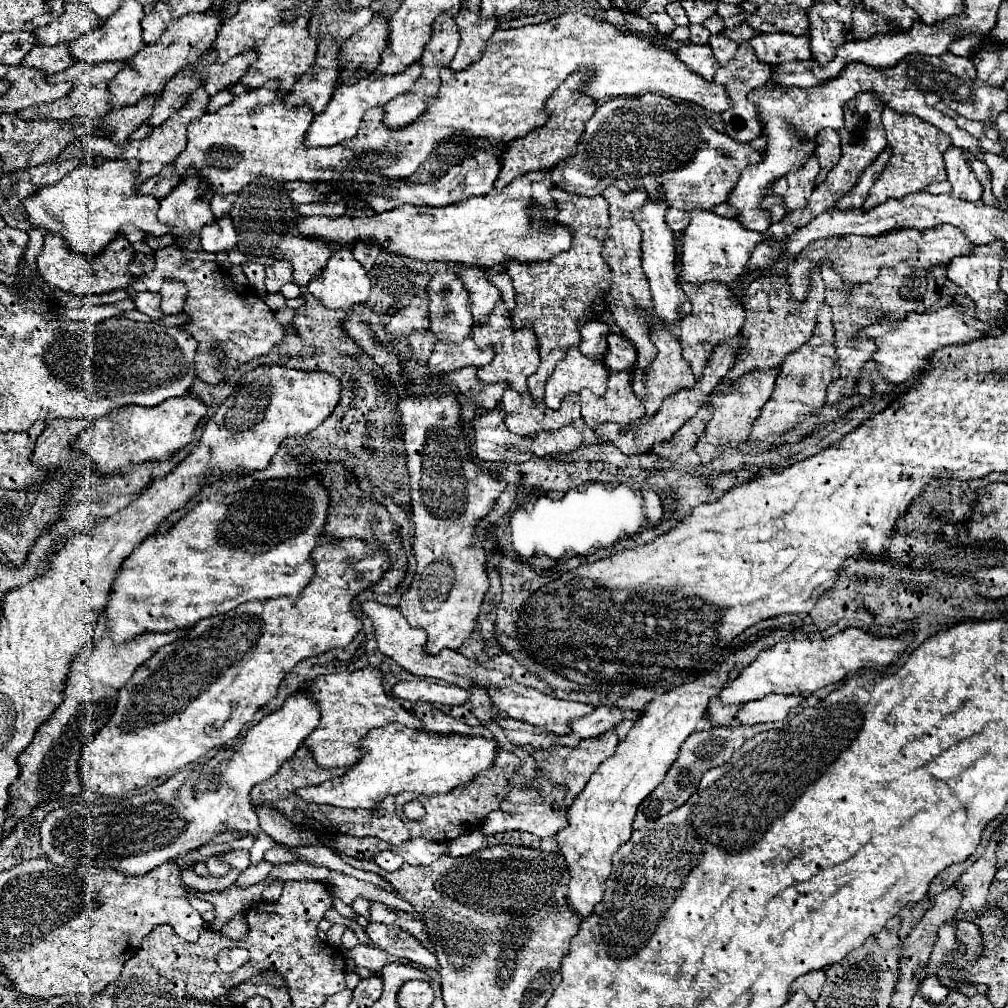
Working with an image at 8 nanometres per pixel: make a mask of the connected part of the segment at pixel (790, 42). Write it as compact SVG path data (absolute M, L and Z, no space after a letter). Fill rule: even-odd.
M784 32L758 34L750 40L750 44L756 50L758 60L772 66L778 66L780 62L808 60L812 56L808 34L806 36L794 36Z

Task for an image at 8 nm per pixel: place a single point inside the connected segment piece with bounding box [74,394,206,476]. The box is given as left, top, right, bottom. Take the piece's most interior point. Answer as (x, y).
(132, 434)

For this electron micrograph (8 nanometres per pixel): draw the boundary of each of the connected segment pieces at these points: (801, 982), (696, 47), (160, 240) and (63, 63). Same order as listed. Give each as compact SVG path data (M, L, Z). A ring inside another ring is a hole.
M824 970L808 972L808 974L804 974L804 976L800 976L800 978L796 978L796 980L792 982L792 986L790 986L790 994L802 990L802 992L806 992L806 996L808 996L812 1002L816 1002L818 996L820 996L820 988L824 986L824 982L826 982L826 974L824 974Z
M684 44L676 50L676 56L694 72L698 72L702 78L712 80L714 72L718 70L718 62L712 54L712 48L708 44Z
M166 234L166 236L150 236L150 238L146 238L146 242L148 242L148 246L156 252L156 250L162 250L162 248L166 248L168 244L172 244L176 238L174 238L174 234Z
M60 42L56 46L36 44L22 60L24 66L32 66L44 70L46 74L56 74L74 64L70 56L70 42Z

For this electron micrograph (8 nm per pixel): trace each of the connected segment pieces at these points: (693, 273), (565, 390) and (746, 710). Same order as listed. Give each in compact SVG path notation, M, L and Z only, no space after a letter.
M694 210L690 214L690 224L682 236L682 272L680 278L692 284L704 282L718 282L718 284L732 284L742 280L748 272L748 260L754 248L764 242L764 236L756 230L746 230L738 220L720 218L714 212Z
M578 346L568 348L566 358L560 360L546 382L544 402L550 410L560 408L562 398L582 388L592 390L594 394L604 394L608 380L608 370L602 362L584 356Z
M768 694L766 698L746 702L738 708L734 720L746 726L758 724L758 722L776 722L784 720L788 710L798 706L804 698L802 696L784 696L784 694Z

